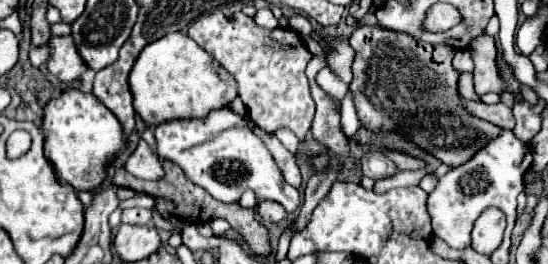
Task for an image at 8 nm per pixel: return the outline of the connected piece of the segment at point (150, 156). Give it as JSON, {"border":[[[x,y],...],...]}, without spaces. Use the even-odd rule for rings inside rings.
{"border":[[[140,139],[136,151],[128,157],[124,167],[126,167],[128,173],[132,173],[138,179],[154,181],[154,179],[162,179],[164,177],[160,157],[150,149],[150,145],[144,139]]]}

